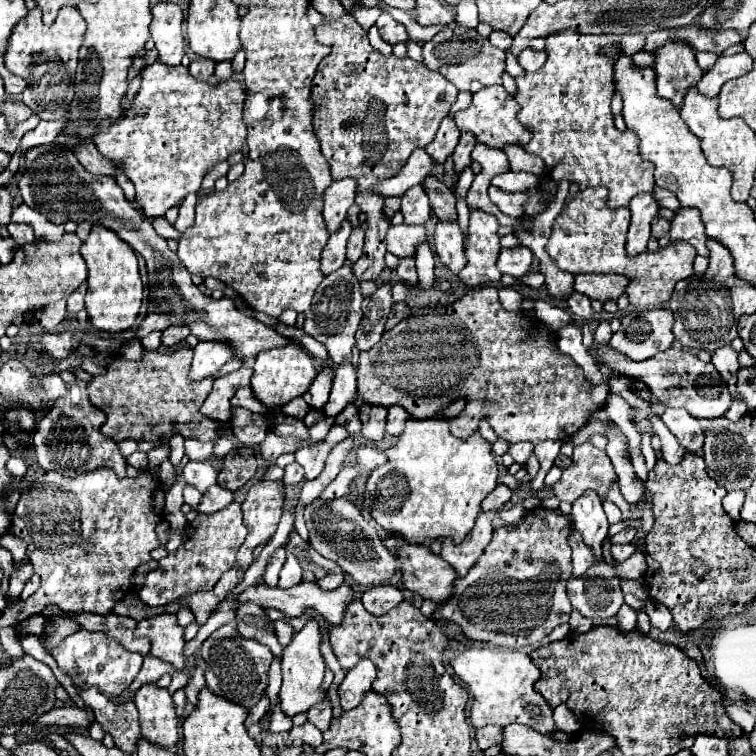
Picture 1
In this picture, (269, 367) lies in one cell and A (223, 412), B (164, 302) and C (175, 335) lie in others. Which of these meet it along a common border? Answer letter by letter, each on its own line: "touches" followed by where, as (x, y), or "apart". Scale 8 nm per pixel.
A: touches (251, 376)
B: touches (272, 348)
C: apart

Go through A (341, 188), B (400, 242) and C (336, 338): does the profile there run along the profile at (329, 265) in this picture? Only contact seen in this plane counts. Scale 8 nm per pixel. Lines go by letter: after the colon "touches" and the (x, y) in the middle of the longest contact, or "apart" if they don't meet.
A: touches (340, 228)
B: apart
C: touches (335, 269)

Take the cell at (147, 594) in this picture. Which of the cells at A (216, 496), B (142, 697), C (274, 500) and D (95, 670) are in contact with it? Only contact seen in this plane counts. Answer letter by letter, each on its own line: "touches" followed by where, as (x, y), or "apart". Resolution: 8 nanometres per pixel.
A: touches (216, 510)
B: apart
C: touches (245, 537)
D: apart

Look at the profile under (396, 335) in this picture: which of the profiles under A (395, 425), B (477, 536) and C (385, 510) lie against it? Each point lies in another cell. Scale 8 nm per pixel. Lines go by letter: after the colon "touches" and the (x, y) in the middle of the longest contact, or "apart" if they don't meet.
A: touches (402, 407)
B: apart
C: touches (423, 419)

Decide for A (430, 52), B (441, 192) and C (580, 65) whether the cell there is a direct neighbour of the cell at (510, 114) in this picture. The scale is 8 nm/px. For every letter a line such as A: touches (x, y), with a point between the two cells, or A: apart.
A: touches (492, 85)
B: apart
C: touches (522, 122)

